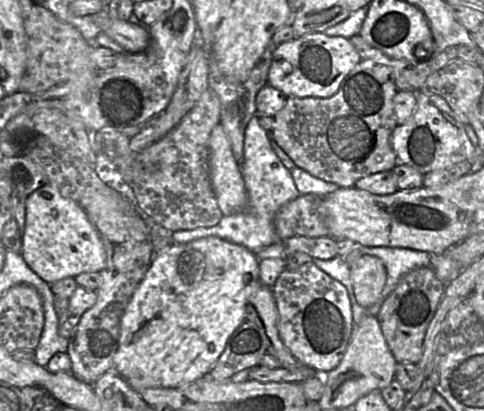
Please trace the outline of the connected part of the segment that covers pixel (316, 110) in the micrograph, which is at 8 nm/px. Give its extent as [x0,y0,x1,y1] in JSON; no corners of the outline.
[270,60,398,187]

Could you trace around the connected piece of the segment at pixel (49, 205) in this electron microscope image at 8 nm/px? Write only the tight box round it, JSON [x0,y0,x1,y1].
[20,183,106,285]

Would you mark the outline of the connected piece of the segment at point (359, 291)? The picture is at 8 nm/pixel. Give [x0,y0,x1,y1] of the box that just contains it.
[349,255,387,308]

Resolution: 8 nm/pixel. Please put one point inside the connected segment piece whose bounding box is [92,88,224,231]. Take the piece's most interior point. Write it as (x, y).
(170, 179)

